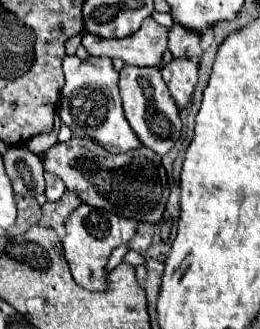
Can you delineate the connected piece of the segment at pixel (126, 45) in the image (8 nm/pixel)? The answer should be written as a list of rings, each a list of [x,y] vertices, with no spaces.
[[[151,16],[143,20],[143,26],[127,38],[99,38],[85,34],[83,46],[91,56],[121,58],[131,66],[159,66],[163,52],[167,50],[167,28],[159,26]]]

